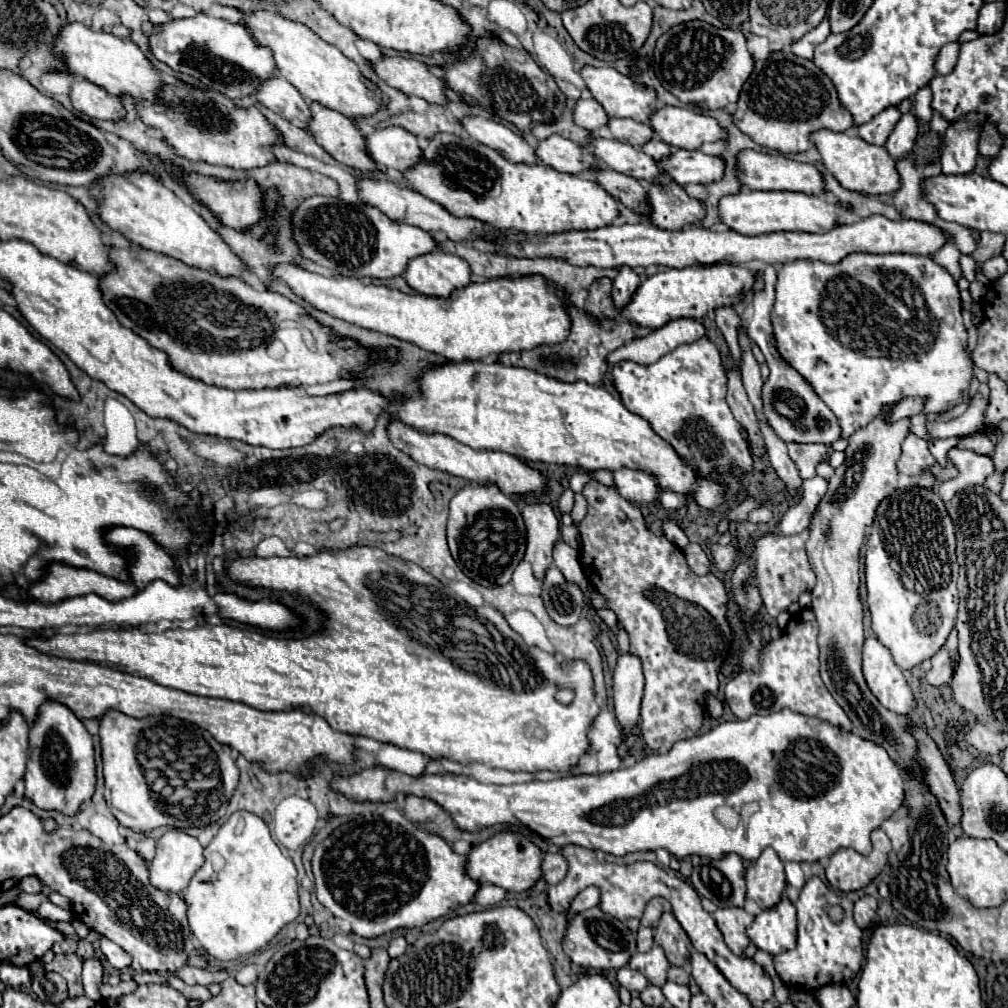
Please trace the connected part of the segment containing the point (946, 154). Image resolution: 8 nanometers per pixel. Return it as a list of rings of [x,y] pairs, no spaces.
[[[970,114],[966,122],[950,124],[944,136],[944,148],[940,158],[942,174],[962,176],[974,170],[982,124],[984,124],[984,116],[980,114]]]

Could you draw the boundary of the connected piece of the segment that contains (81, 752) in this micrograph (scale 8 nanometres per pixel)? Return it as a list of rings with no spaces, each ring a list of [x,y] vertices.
[[[46,700],[30,728],[30,758],[26,764],[26,796],[46,810],[76,814],[82,800],[94,794],[96,764],[92,738],[82,720],[58,700]]]

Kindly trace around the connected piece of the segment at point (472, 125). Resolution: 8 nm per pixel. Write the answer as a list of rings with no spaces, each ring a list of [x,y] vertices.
[[[480,116],[474,118],[464,118],[462,120],[466,132],[474,136],[478,142],[498,150],[504,158],[510,162],[522,162],[522,164],[536,164],[536,150],[518,134],[514,134],[510,128],[506,128],[500,122],[492,122]]]

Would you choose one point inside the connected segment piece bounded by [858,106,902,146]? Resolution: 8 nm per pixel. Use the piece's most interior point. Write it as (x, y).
(876, 131)

